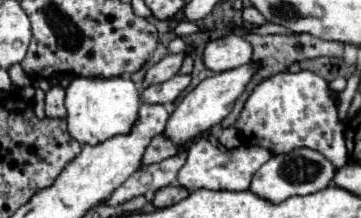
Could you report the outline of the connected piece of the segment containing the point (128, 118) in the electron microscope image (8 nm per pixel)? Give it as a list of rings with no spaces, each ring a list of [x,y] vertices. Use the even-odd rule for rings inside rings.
[[[76,76],[66,88],[68,132],[80,144],[100,144],[116,134],[128,134],[136,122],[140,92],[130,78],[84,78]]]

